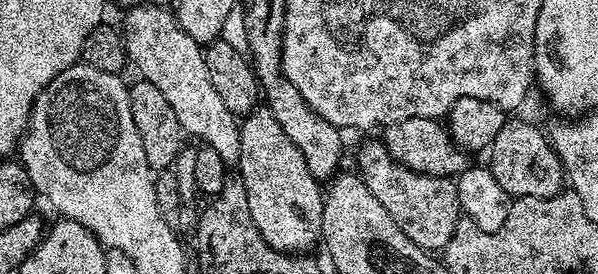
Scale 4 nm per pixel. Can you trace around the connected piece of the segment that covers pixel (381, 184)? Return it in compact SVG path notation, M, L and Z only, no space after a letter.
M380 140L362 143L356 154L356 162L361 166L359 169L362 171L364 186L370 188L372 193L371 201L382 204L382 208L390 212L400 231L423 250L443 251L462 217L455 181L451 177L419 174L400 165L391 158L385 143Z

